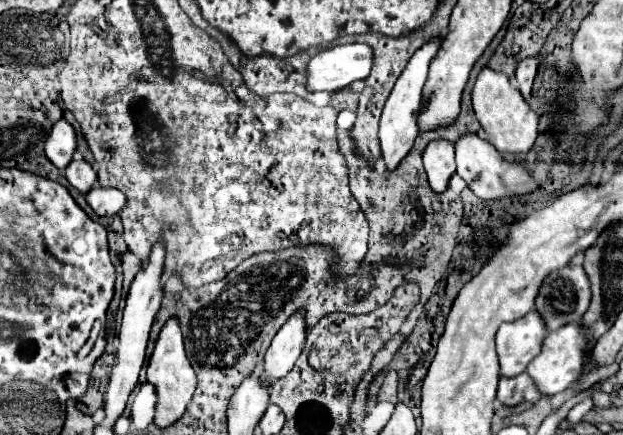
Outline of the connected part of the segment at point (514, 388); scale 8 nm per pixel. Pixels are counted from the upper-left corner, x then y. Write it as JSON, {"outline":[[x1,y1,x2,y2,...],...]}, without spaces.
{"outline":[[521,373,513,379,501,377,499,379,499,389,497,389,497,401,505,407,517,407,519,403,531,401,535,403,541,395,535,389,535,383,527,373]]}

